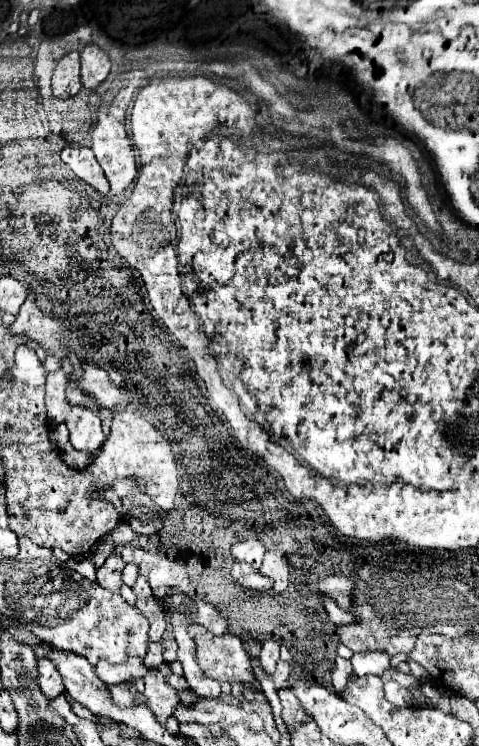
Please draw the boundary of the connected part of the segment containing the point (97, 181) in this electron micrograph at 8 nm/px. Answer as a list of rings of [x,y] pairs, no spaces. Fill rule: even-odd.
[[[68,146],[62,150],[60,154],[62,162],[70,166],[70,170],[80,178],[84,180],[86,184],[90,184],[92,188],[96,188],[100,194],[108,194],[110,192],[110,186],[108,186],[108,180],[100,168],[100,164],[96,162],[94,154],[90,152],[90,148],[84,148],[84,146]]]

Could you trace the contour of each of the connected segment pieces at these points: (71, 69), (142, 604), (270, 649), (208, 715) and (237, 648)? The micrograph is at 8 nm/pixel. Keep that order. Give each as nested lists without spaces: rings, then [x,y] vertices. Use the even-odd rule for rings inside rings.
[[[70,52],[66,54],[52,76],[52,92],[56,98],[64,100],[70,96],[76,96],[80,92],[82,84],[80,84],[80,54],[78,52]]]
[[[138,576],[136,584],[134,584],[134,594],[136,594],[136,608],[146,616],[146,618],[156,618],[156,616],[164,616],[162,604],[154,598],[152,588],[148,584],[148,580],[144,576]]]
[[[266,640],[264,646],[262,646],[262,652],[260,652],[260,664],[266,670],[266,674],[274,674],[278,658],[280,658],[280,654],[278,654],[278,642]]]
[[[198,700],[192,708],[184,708],[182,704],[178,704],[176,714],[174,714],[180,722],[204,722],[208,724],[218,724],[222,730],[234,722],[248,722],[250,714],[246,714],[242,708],[226,704],[224,700]]]
[[[202,634],[194,638],[196,642],[196,662],[202,666],[204,674],[230,684],[252,684],[256,680],[250,656],[242,646],[242,638],[236,634]]]

